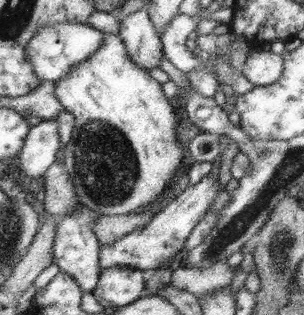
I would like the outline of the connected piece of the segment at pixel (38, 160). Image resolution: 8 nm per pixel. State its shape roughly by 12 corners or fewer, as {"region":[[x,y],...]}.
{"region":[[55,119],[30,127],[18,152],[29,178],[56,167],[61,143]]}

